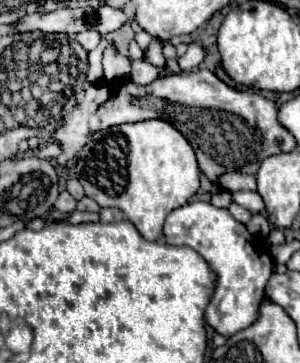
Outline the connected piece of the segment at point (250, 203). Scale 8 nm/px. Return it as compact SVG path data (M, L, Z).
M237 191L237 193L233 193L233 201L243 205L245 209L249 209L251 213L263 213L265 211L265 203L263 203L261 195L255 191Z

